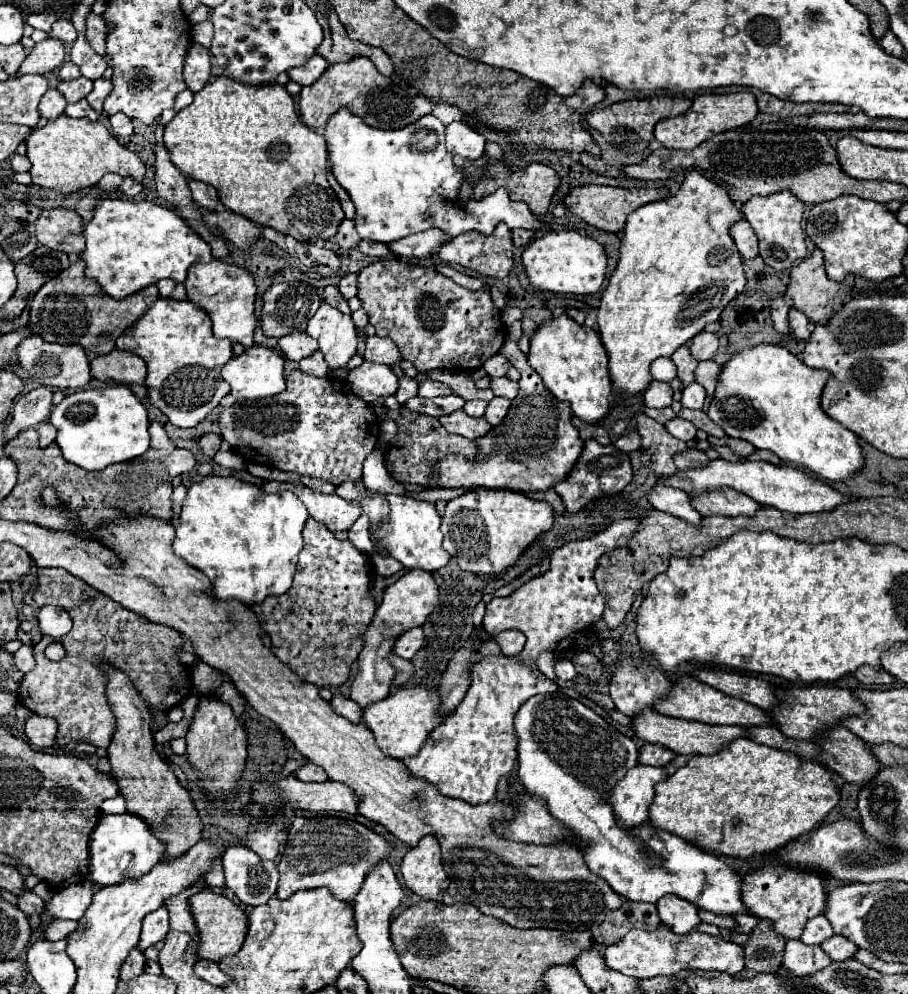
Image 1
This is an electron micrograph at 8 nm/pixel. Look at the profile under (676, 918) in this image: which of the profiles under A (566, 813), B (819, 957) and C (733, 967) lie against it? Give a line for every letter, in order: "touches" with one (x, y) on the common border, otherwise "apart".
A: touches (677, 896)
B: apart
C: touches (676, 933)

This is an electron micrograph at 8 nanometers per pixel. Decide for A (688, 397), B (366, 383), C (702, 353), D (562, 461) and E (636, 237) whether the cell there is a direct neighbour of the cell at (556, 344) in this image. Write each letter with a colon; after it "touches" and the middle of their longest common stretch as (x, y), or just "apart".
A: apart
B: apart
C: apart
D: touches (547, 386)
E: touches (607, 357)

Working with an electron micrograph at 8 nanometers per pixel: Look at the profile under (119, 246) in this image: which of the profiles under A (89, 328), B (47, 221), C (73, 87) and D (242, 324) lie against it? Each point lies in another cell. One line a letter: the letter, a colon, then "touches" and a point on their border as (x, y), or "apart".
A: touches (103, 289)
B: touches (84, 241)
C: apart
D: touches (195, 264)

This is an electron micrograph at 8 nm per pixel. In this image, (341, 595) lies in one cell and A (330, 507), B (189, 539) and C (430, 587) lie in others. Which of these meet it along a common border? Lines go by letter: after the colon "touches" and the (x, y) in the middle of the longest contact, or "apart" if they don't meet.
A: touches (322, 523)
B: touches (294, 571)
C: touches (363, 638)

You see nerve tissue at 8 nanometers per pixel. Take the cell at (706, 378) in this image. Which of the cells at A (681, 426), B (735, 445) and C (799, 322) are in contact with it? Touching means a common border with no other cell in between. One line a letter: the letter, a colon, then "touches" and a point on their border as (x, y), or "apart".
A: apart
B: apart
C: apart

